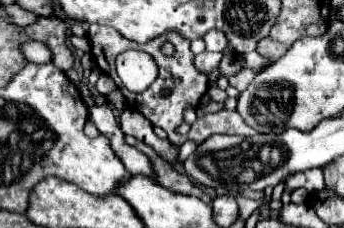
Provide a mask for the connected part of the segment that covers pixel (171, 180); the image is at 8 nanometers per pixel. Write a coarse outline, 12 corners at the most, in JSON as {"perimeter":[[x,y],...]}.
{"perimeter":[[129,136],[125,142],[151,158],[161,186],[211,204],[201,186],[157,156],[151,146]]}

